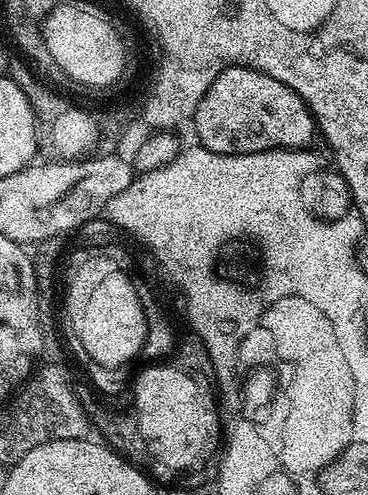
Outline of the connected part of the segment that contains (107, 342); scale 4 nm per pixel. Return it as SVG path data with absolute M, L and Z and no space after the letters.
M91 257L88 261L79 261L75 269L79 277L75 277L75 289L72 297L65 301L65 312L80 341L80 350L89 355L88 358L105 367L121 368L130 366L135 356L143 352L146 339L146 317L143 310L141 293L135 290L136 282L111 257Z

